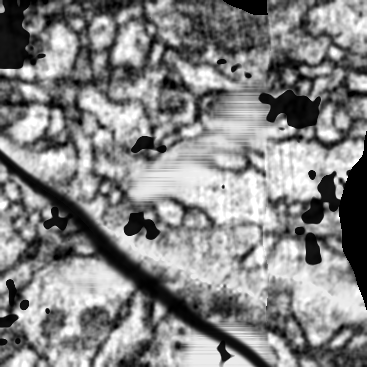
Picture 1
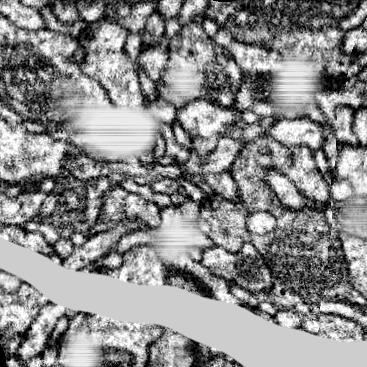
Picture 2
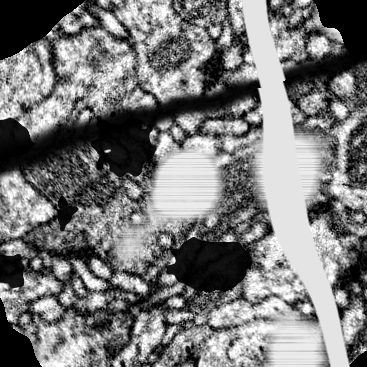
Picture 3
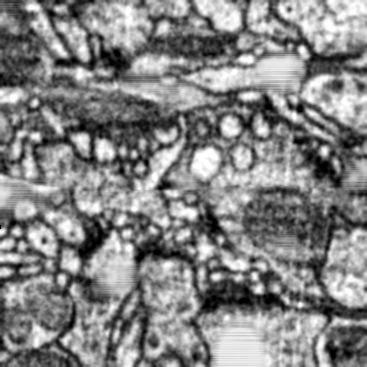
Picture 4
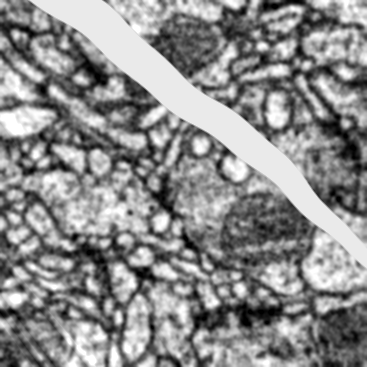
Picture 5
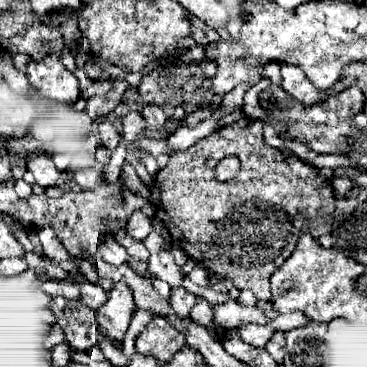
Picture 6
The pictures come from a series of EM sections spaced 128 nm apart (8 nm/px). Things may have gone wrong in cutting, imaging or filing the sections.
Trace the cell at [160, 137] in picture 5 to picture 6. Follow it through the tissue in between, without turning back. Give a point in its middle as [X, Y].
[155, 117]

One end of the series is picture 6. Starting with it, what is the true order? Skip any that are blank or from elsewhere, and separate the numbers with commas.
6, 5, 4, 3, 2, 1

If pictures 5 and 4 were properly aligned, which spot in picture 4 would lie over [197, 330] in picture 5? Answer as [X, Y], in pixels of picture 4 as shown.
[205, 318]

